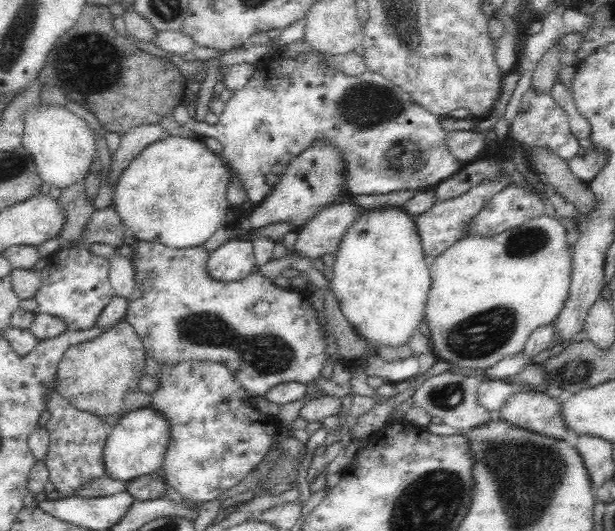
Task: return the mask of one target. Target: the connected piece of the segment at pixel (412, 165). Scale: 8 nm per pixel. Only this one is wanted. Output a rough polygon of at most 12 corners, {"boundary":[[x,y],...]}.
{"boundary":[[316,50],[270,54],[213,125],[250,204],[328,138],[345,191],[429,189],[465,163],[441,116]]}

